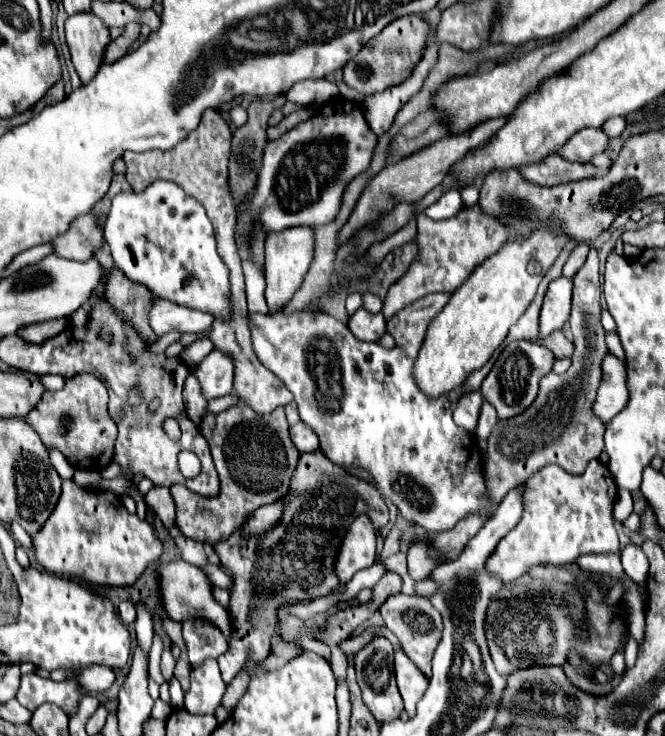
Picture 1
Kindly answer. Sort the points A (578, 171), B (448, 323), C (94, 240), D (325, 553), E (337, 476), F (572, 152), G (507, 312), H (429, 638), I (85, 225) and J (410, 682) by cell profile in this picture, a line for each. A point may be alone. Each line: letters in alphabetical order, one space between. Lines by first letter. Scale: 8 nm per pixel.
A
B G
C I
D E
F
H
J

